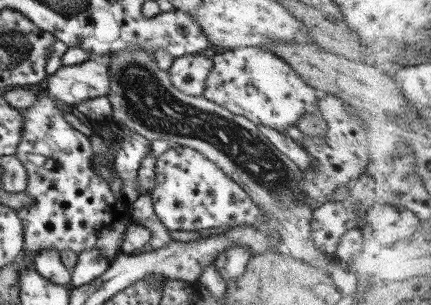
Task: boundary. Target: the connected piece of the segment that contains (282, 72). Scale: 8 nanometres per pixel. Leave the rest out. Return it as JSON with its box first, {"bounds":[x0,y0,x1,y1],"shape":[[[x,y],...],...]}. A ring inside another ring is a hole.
{"bounds":[201,47,319,133],"shape":[[[242,47],[234,50],[217,51],[211,58],[211,70],[208,72],[204,82],[204,89],[201,96],[216,105],[227,109],[230,113],[242,116],[254,123],[254,125],[264,125],[278,131],[286,133],[286,127],[296,126],[296,120],[303,113],[318,111],[317,99],[319,92],[304,82],[290,65],[275,53],[264,51],[260,47]]]}

